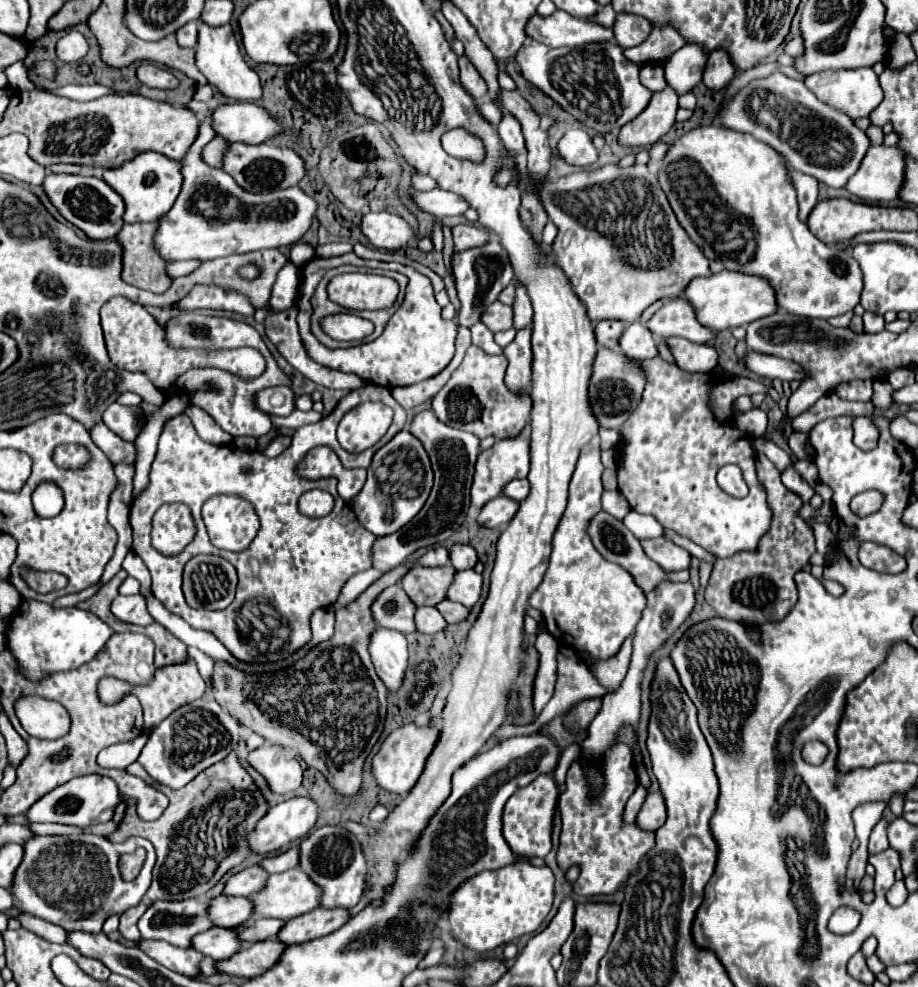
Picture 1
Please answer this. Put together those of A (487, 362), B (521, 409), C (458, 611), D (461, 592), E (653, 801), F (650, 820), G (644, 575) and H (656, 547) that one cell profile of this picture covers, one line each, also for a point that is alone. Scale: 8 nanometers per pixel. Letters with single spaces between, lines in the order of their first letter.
A B
C
D
E F
G
H

